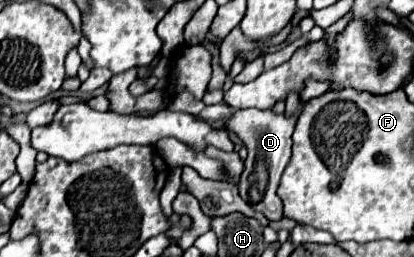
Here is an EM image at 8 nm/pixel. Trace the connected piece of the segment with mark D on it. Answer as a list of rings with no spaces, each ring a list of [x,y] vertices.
[[[243,109],[243,111],[233,111],[229,119],[211,123],[211,127],[215,129],[227,129],[229,133],[235,133],[245,143],[249,155],[239,179],[239,195],[255,211],[261,211],[269,221],[283,219],[283,203],[277,195],[277,187],[279,187],[279,177],[291,157],[291,135],[295,129],[295,121],[297,121],[297,113],[287,115],[287,113],[275,113],[273,109],[265,109],[265,111]]]

